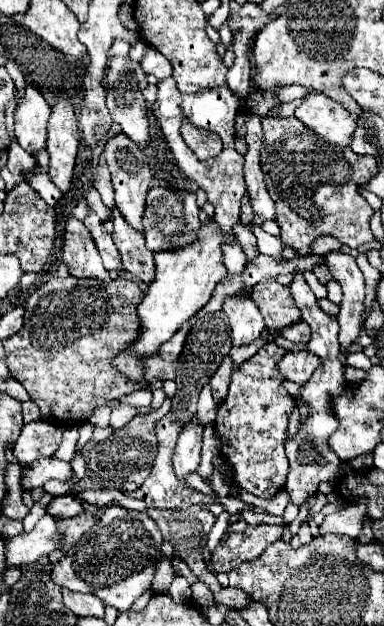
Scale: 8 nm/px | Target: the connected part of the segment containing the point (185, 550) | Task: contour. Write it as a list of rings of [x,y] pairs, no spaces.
[[[189,506],[189,508],[185,508],[185,510],[155,510],[155,508],[149,508],[147,514],[149,514],[151,520],[155,520],[159,532],[163,534],[163,540],[167,540],[167,542],[179,552],[179,558],[191,568],[191,572],[195,574],[195,578],[197,578],[199,582],[203,582],[203,584],[213,592],[213,596],[215,596],[217,602],[227,604],[227,606],[231,606],[231,608],[245,606],[245,602],[249,602],[249,594],[245,594],[243,590],[235,590],[235,588],[231,588],[231,586],[227,586],[227,588],[221,586],[221,584],[217,582],[215,574],[207,572],[207,568],[205,568],[201,550],[203,550],[203,546],[207,544],[207,534],[209,534],[209,530],[211,530],[213,524],[217,522],[217,516],[215,516],[213,512],[209,512],[209,510],[203,508],[203,506]]]

